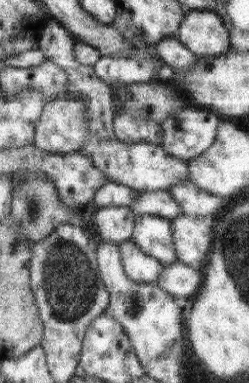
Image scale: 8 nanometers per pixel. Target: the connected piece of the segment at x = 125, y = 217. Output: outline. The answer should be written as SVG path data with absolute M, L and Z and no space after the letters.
M112 206L100 207L94 219L103 240L110 239L116 244L122 244L134 238L138 216L130 206Z

